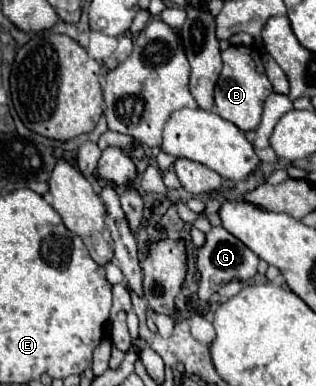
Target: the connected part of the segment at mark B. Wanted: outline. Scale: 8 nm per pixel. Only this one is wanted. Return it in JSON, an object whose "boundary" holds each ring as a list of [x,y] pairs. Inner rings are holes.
{"boundary":[[[231,45],[227,51],[221,55],[223,59],[223,71],[219,75],[219,81],[215,85],[215,107],[217,113],[237,125],[241,131],[255,131],[261,121],[263,113],[263,103],[265,99],[273,93],[273,87],[265,75],[261,55],[257,49],[247,47],[247,45]]]}

